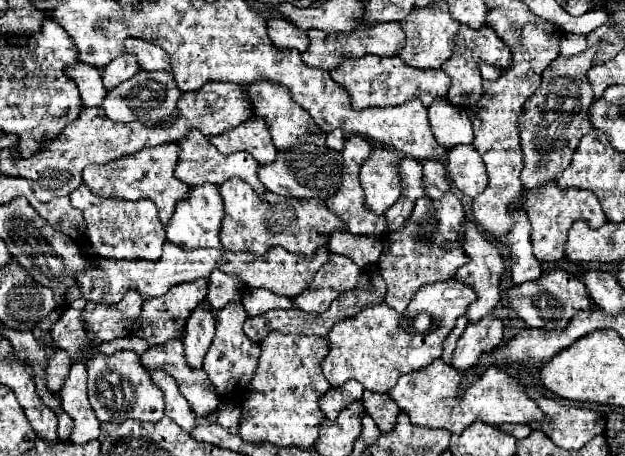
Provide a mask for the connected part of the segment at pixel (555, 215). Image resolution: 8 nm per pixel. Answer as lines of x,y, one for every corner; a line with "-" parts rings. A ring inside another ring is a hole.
555,182
545,184
543,188
539,188
539,192
525,194
523,208
525,208
529,222
531,222
533,254
537,260
545,260
545,262
555,262
555,260
563,258
563,244
567,240
567,230
571,228
571,224
575,220
579,220
579,218
587,220
591,224
591,228
599,228
607,222
601,206
599,206
599,200
593,192
579,190
579,188
571,188
569,192
561,192

